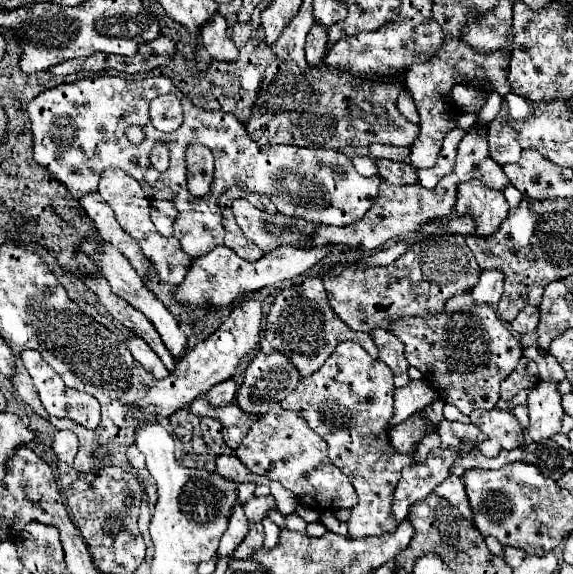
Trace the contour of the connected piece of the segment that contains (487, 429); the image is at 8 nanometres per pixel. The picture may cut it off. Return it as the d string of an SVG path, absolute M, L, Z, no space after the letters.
M474 410L470 414L472 424L476 424L488 438L478 444L480 452L488 458L496 458L500 450L520 448L524 442L524 432L516 416L508 410Z

